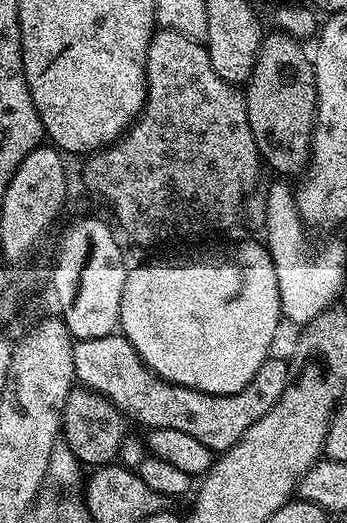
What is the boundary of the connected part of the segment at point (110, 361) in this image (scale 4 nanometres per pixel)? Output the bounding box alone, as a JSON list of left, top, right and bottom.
[73,334,289,454]

